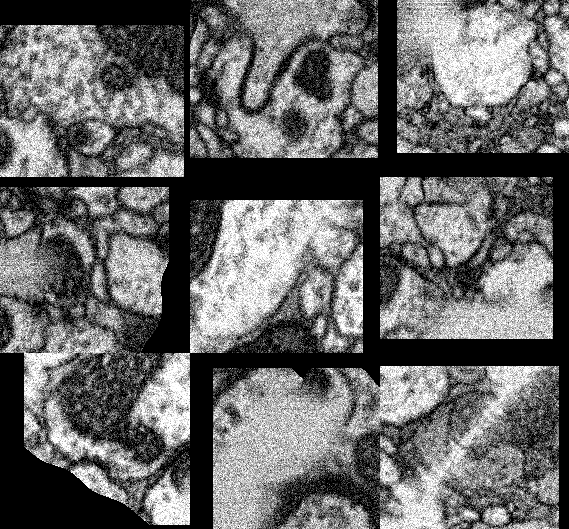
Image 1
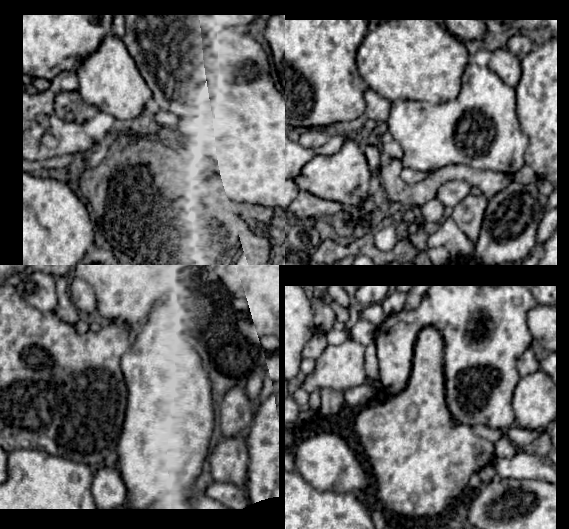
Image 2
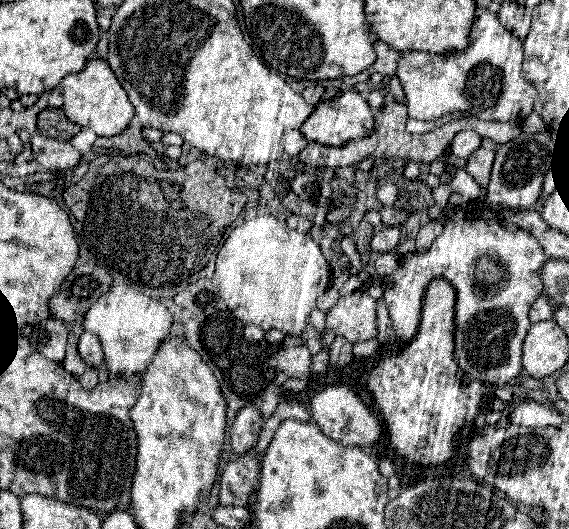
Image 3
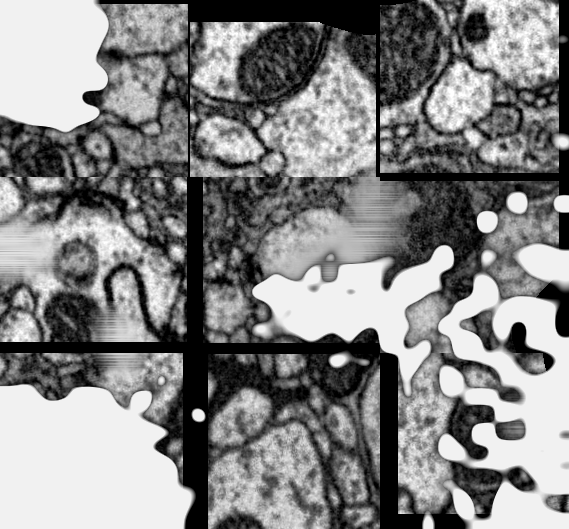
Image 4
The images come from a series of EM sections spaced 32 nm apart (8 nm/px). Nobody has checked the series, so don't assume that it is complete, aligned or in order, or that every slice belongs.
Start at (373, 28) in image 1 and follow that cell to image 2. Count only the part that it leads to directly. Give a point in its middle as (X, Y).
(502, 447)

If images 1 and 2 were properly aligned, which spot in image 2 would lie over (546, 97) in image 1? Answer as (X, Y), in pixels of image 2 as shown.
(335, 314)

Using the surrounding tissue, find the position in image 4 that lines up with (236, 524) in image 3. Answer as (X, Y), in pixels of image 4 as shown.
(350, 525)

